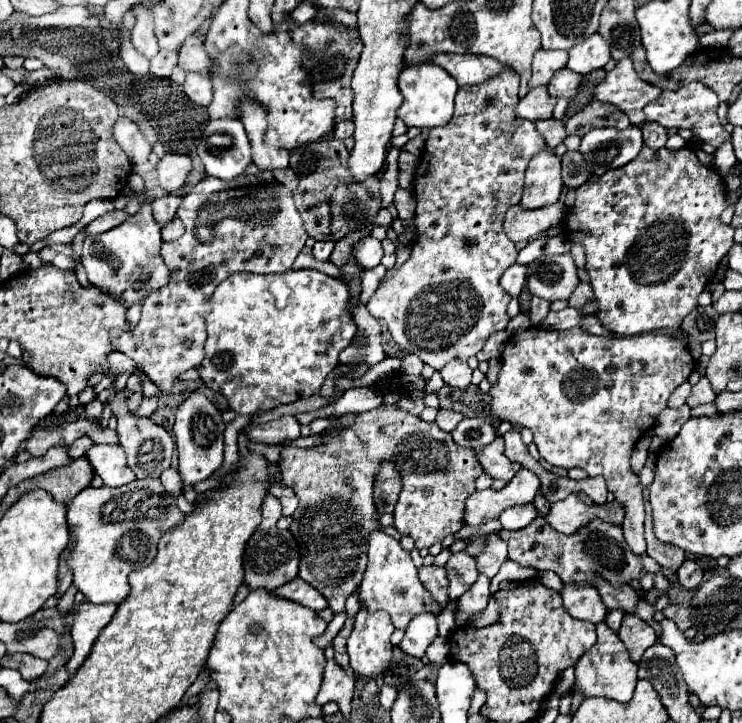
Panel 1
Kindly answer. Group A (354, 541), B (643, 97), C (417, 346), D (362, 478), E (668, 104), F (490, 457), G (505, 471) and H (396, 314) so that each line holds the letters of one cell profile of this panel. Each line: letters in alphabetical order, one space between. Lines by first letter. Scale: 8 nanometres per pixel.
A D
B
C H
E
F G

